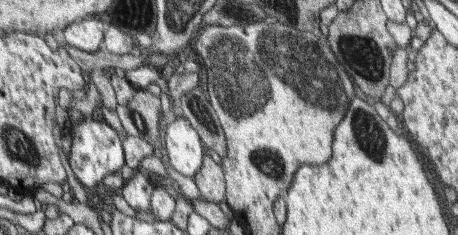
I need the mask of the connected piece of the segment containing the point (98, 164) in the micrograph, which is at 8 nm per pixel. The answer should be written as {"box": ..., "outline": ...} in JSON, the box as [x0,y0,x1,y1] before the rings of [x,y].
{"box":[69,115,123,189],"outline":[[[85,115],[84,120],[77,126],[73,126],[71,155],[69,164],[72,164],[73,172],[83,187],[92,189],[99,184],[105,176],[121,170],[123,162],[123,148],[119,134],[106,122],[97,122],[91,116]]]}

